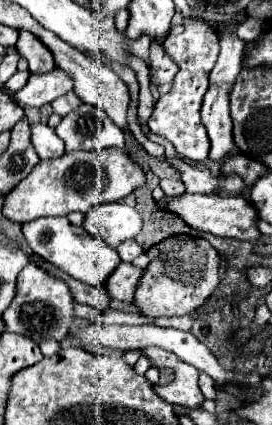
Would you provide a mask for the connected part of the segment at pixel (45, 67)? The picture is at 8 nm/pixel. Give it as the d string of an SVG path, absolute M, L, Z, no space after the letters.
M19 32L17 52L29 62L31 74L45 74L45 72L55 70L53 54L29 32Z

